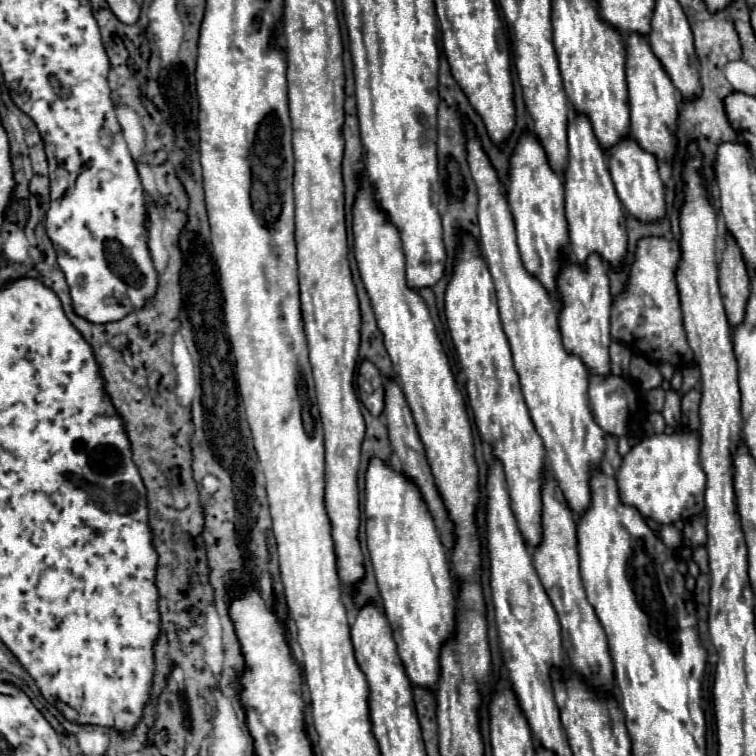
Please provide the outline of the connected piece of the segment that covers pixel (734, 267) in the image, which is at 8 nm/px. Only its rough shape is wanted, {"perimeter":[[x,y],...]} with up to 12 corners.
{"perimeter":[[731,235],[719,289],[731,327],[745,319],[749,271]]}

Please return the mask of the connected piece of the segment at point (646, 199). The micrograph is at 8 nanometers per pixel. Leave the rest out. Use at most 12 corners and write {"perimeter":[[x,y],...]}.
{"perimeter":[[627,137],[609,155],[621,203],[637,221],[665,215],[657,159]]}

